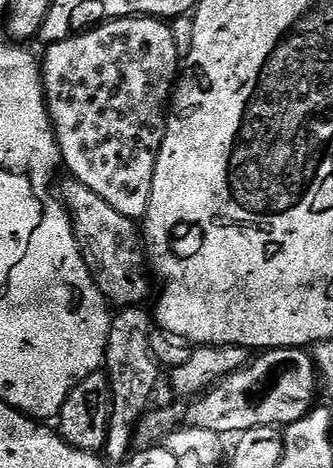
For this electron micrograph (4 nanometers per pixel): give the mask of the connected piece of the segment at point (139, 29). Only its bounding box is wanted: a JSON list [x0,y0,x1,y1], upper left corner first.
[41,16,180,222]

